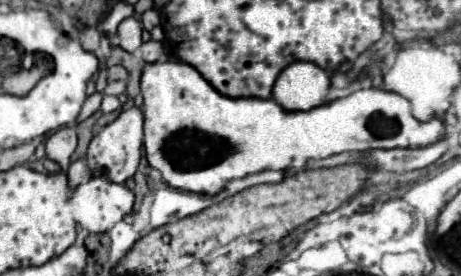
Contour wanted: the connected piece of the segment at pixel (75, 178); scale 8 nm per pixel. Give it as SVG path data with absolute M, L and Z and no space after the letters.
M84 159L74 161L74 163L68 167L66 177L68 177L68 187L70 187L70 191L74 191L80 183L86 183L88 177L90 177L90 171L88 171L86 161L84 161Z

